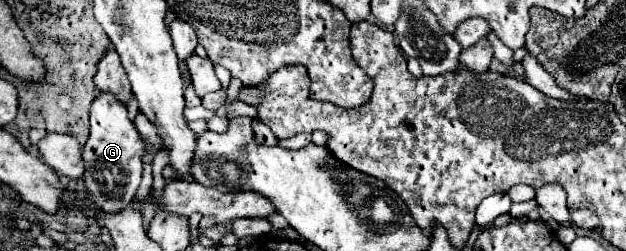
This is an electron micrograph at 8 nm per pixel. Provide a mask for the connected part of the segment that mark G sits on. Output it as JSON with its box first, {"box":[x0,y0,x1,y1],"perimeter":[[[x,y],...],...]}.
{"box":[82,92,144,212],"perimeter":[[[100,92],[96,96],[90,108],[90,138],[82,150],[86,164],[84,180],[88,192],[92,200],[98,204],[98,208],[106,212],[116,212],[130,204],[140,186],[143,174],[144,145],[134,124],[128,120],[128,112],[124,112],[122,108],[126,106],[118,102],[116,96],[110,96],[110,92]]]}

